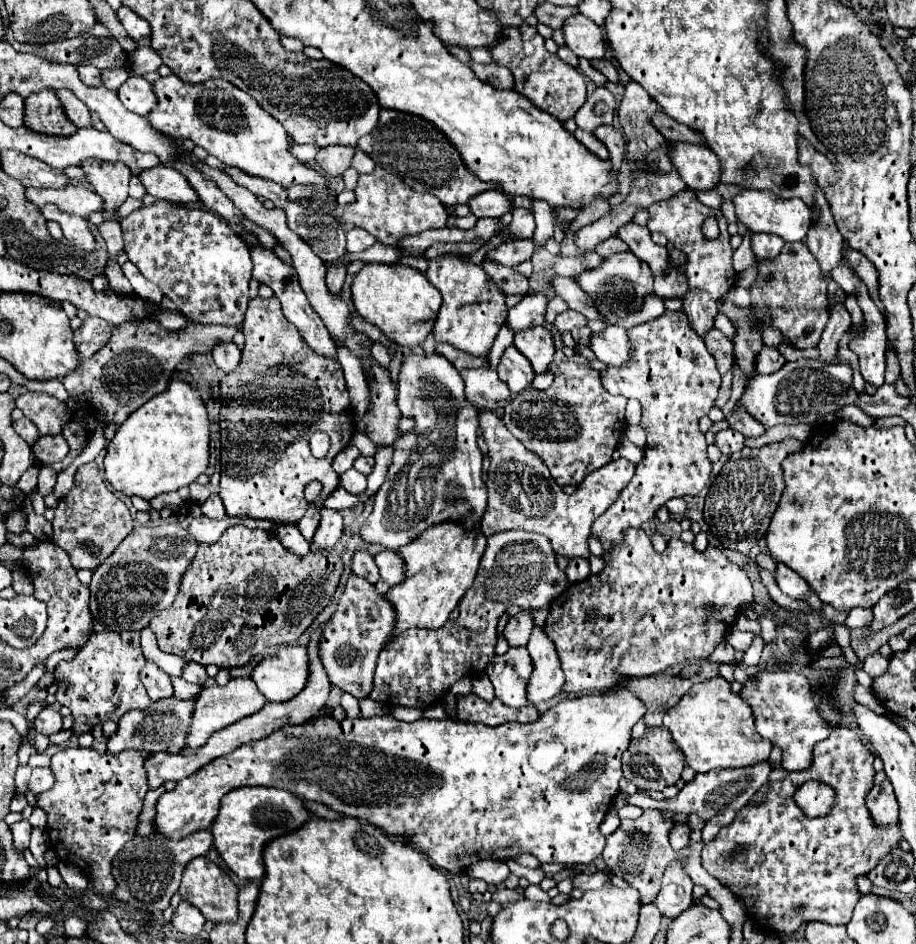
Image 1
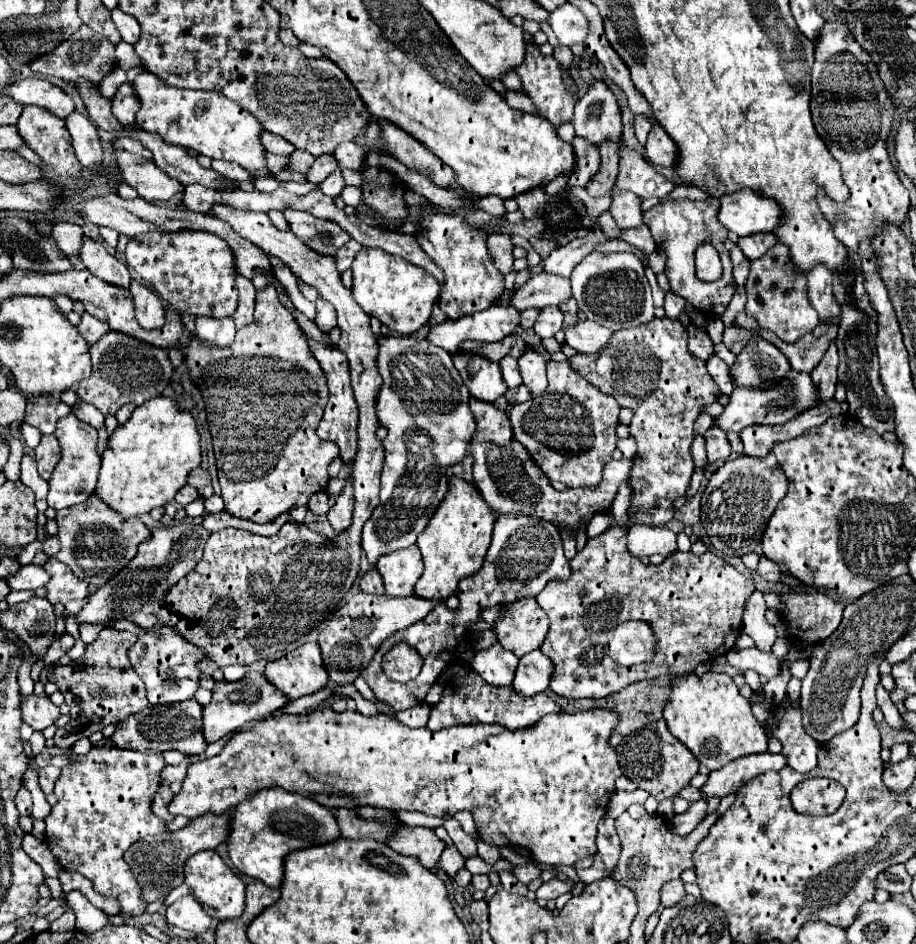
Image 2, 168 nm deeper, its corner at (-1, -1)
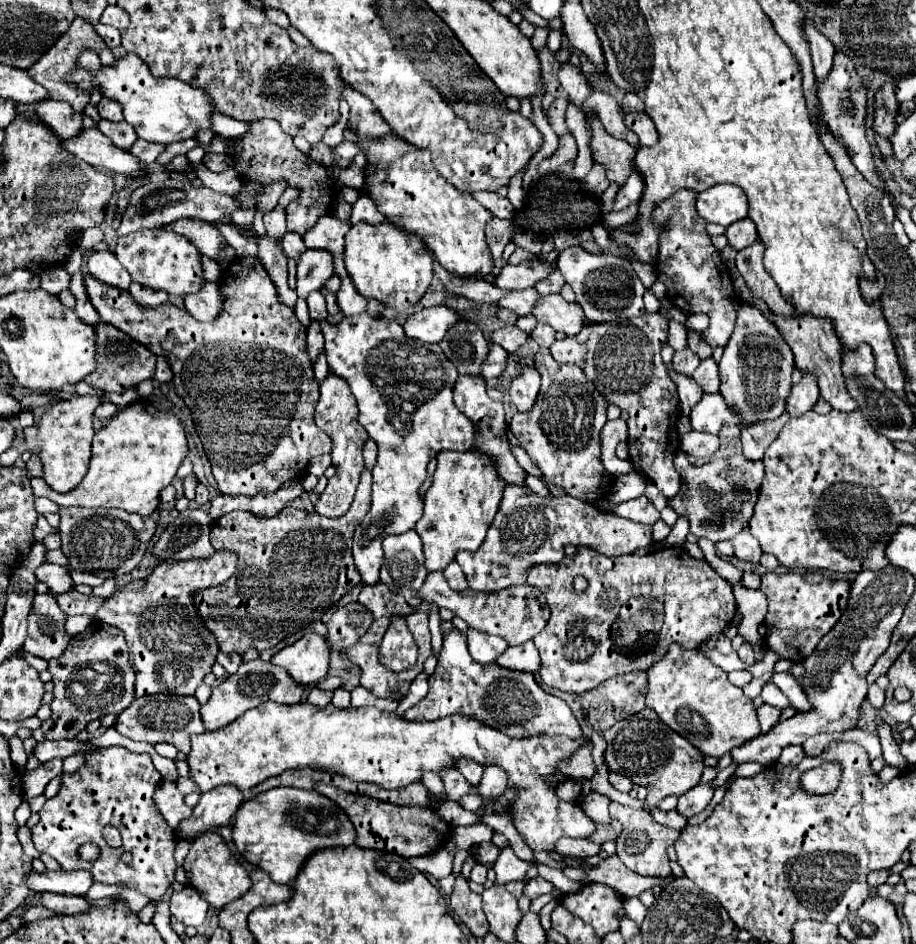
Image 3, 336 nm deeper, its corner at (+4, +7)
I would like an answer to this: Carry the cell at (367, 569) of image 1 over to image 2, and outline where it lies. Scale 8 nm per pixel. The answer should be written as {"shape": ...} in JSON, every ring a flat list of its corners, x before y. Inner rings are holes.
{"shape":[[370,570,366,572,362,578,360,578,360,590,366,592,366,594,384,594,384,584,382,584,382,578,376,570]]}

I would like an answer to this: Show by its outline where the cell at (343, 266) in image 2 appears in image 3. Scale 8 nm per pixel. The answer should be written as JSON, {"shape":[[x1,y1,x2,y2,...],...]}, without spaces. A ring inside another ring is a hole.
{"shape":[[305,250,297,260,299,298,307,298,311,290,319,290,333,274,333,254,329,250]]}

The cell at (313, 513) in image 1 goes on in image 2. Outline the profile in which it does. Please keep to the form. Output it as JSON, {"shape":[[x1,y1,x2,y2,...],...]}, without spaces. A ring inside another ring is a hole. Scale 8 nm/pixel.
{"shape":[[322,490,322,492,318,492,318,494,312,494,312,498,310,498,310,502,308,502,308,508,314,512,314,514,326,514,328,512,328,496,326,496,326,492]]}

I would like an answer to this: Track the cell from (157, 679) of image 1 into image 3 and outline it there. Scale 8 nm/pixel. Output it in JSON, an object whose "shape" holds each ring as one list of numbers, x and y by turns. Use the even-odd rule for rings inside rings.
{"shape":[[225,550,201,560,171,560,159,564,151,572,145,590,131,592,119,588,105,600,103,608,97,612,97,620,125,632,131,664,137,674,137,698,149,694,195,694,195,688,203,682,203,676,211,672,219,648,213,634,197,616,191,594,195,590,227,582,235,566,237,556]]}

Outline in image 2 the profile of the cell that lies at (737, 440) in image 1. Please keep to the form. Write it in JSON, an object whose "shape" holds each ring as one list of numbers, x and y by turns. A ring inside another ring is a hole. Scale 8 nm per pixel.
{"shape":[[714,426,710,430,706,430,704,434,706,440,706,454,708,454,708,462,718,462,718,460,728,460,732,456,730,444,726,434,722,434,722,430,714,430]]}

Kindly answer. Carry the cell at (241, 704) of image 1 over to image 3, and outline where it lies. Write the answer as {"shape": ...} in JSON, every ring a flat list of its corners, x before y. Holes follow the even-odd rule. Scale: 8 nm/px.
{"shape":[[263,660,243,662,233,676,229,676,225,682,221,682,219,686,213,688,209,702,201,706,203,724,211,732,225,728,233,720,237,720,243,712,257,708,259,704,267,702,269,698,277,704,299,704,303,698,303,688,297,682,293,682,293,678,287,674,287,670,273,666,271,662,263,662]]}

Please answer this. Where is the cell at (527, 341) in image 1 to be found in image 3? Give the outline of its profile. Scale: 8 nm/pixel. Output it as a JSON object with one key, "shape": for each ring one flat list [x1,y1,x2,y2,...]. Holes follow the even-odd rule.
{"shape":[[533,364,523,366,519,376,511,382,511,388,509,388,511,402,517,406,517,410,531,410,533,408,539,386,541,386,541,376,539,376,537,368]]}

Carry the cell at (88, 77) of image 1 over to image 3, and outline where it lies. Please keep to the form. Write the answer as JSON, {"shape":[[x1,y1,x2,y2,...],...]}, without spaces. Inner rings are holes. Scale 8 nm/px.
{"shape":[[101,120,97,126,105,136,109,136,119,148,129,150,131,144,137,140,137,134,133,130,133,126,129,126,125,120,123,122,105,122]]}

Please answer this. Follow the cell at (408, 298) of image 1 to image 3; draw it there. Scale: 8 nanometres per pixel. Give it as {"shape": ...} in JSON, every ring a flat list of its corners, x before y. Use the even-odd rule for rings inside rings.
{"shape":[[359,222,351,226,345,236,343,260,359,294,365,298,375,298,397,312,413,308,427,292,433,278,431,256,425,252,421,238,409,232,401,232,391,222,375,226]]}

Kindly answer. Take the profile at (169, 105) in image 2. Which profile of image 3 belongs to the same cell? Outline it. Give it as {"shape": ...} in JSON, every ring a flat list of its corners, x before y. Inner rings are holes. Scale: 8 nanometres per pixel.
{"shape":[[127,54,111,68,101,68,97,74,89,74,83,68,77,68,71,74,71,80,85,90,101,86,103,96,123,106,125,120,135,128,137,136,147,142,171,144,189,138,197,140,197,130,211,128,211,116,217,112,213,102,209,102,209,94,205,94,205,90,197,90,191,84,175,78,155,78,149,66,145,66,145,62,137,58,137,54]]}

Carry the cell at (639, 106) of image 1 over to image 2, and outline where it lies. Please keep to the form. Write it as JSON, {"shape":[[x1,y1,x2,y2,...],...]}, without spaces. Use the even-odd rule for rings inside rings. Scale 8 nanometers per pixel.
{"shape":[[594,228,588,232,588,236,584,238,576,238,572,242,568,242,566,246,560,246,556,248,546,260,544,260,544,272,548,274,556,274,556,276,562,276,562,278,570,278,570,272,574,270,574,266,594,250,594,246,598,242,604,242,608,240,608,236,600,230,600,228]]}

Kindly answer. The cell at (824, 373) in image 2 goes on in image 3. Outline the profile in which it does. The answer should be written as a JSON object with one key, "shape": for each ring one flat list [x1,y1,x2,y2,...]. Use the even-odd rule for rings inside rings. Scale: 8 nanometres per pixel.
{"shape":[[803,374,799,384,793,384,793,390,789,394,787,402,787,412,791,416,801,416,809,412,819,398,819,386,817,386,817,376,815,374]]}

